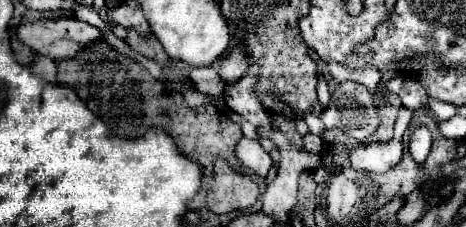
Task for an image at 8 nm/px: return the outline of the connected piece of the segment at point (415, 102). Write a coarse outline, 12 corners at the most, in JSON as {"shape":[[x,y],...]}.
{"shape":[[396,78],[386,82],[402,106],[418,110],[426,104],[426,90],[418,80]]}

